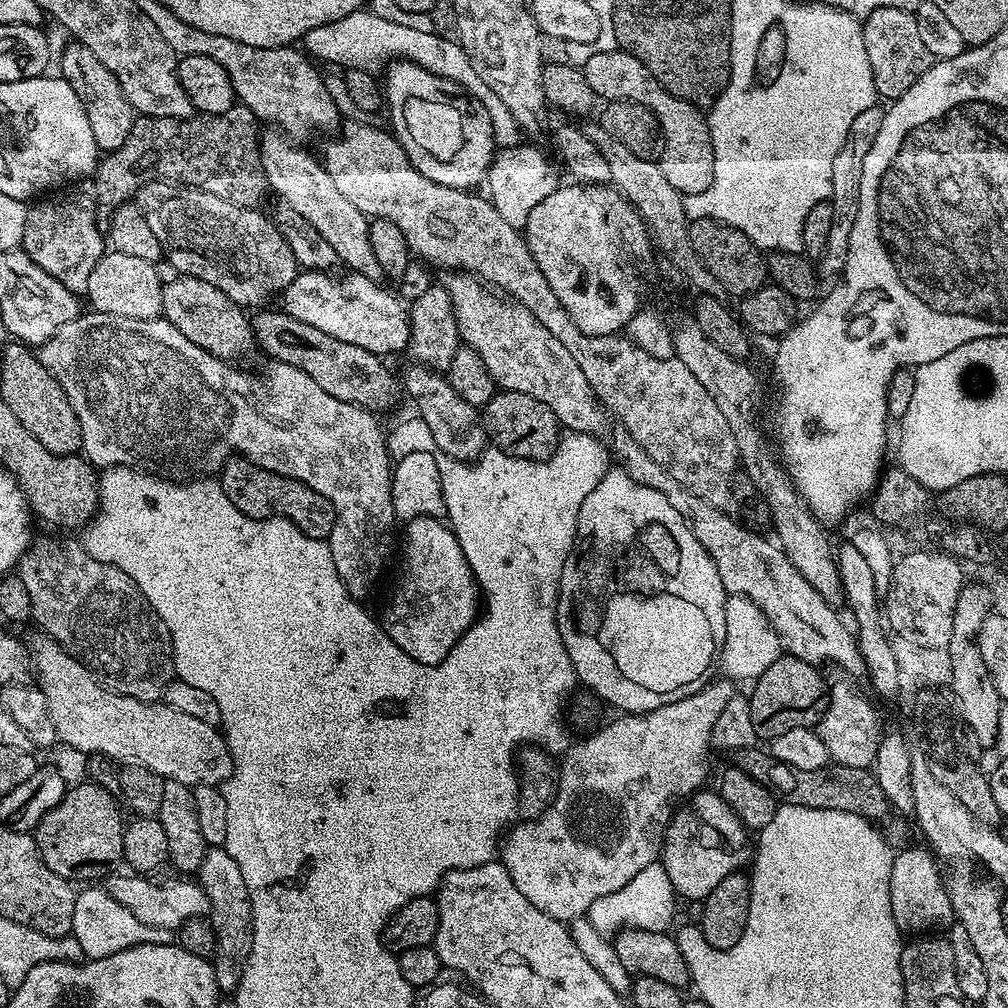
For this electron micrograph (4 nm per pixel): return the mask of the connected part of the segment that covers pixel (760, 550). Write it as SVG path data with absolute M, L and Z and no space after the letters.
M619 426L613 428L611 451L616 451L624 459L624 471L639 484L661 492L670 506L674 506L674 510L682 514L694 538L698 538L706 554L710 554L714 566L718 566L718 578L722 578L725 593L728 596L744 596L754 602L754 606L758 606L762 614L766 614L772 629L780 635L780 643L787 655L797 656L817 666L823 665L823 660L828 664L837 664L838 667L845 668L849 672L845 673L852 678L865 675L864 657L859 652L853 629L848 629L840 621L837 609L829 606L822 594L818 594L818 590L814 590L814 586L810 586L810 582L802 578L800 571L780 549L779 543L771 539L763 540L760 537L763 535L751 527L740 528L741 521L735 515L727 516L729 513L725 509L710 506L710 502L690 494L690 490L670 478L670 474L662 470L662 466L658 466L658 462L654 462L650 454L646 454L646 450L642 450L642 446L638 446L638 442L630 438L628 432Z

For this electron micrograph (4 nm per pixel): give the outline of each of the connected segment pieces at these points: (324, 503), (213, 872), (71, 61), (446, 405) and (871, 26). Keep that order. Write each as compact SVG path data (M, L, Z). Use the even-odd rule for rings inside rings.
M234 455L225 461L218 473L218 479L226 498L230 498L230 502L234 502L238 511L252 517L253 520L269 518L293 520L298 530L302 530L310 538L327 541L331 537L337 512L327 498L310 486L294 478L286 478L262 469L254 462L244 459L242 455Z
M212 846L202 858L198 883L209 899L207 915L212 921L216 935L216 955L212 966L216 975L216 986L221 993L232 994L242 982L242 970L252 949L252 903L246 890L246 878L242 878L238 862L230 858L225 848Z
M68 42L65 46L64 53L60 56L58 72L81 99L99 151L107 154L121 148L126 138L130 138L134 113L126 94L122 94L122 86L118 86L118 78L114 78L114 74L110 74L110 70L102 66L102 61L90 51L90 46L75 42Z
M413 363L412 368L402 372L402 384L412 396L416 396L416 404L420 407L419 419L426 422L428 436L436 443L437 453L455 460L473 461L486 447L486 433L481 409L470 406L454 386L450 386L447 375L443 371Z
M886 6L863 17L862 25L877 97L884 99L885 96L888 102L897 100L934 62L930 50L922 43L922 38L918 38L916 13Z

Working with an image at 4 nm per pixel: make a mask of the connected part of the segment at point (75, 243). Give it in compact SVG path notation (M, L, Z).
M91 195L48 199L37 199L28 208L22 251L71 292L87 293L90 273L106 251L105 233L96 225L97 205Z

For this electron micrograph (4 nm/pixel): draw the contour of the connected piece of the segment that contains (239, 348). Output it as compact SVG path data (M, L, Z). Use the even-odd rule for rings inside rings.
M187 274L173 275L172 281L167 281L162 290L162 316L163 319L169 320L175 328L182 330L182 334L186 338L190 338L196 346L200 346L202 350L209 351L210 354L229 362L239 361L239 356L247 354L251 348L257 347L254 335L254 324L241 305L236 304L229 296L222 294L222 290L218 290L214 286L210 286L210 282L202 282L202 278L194 278Z

